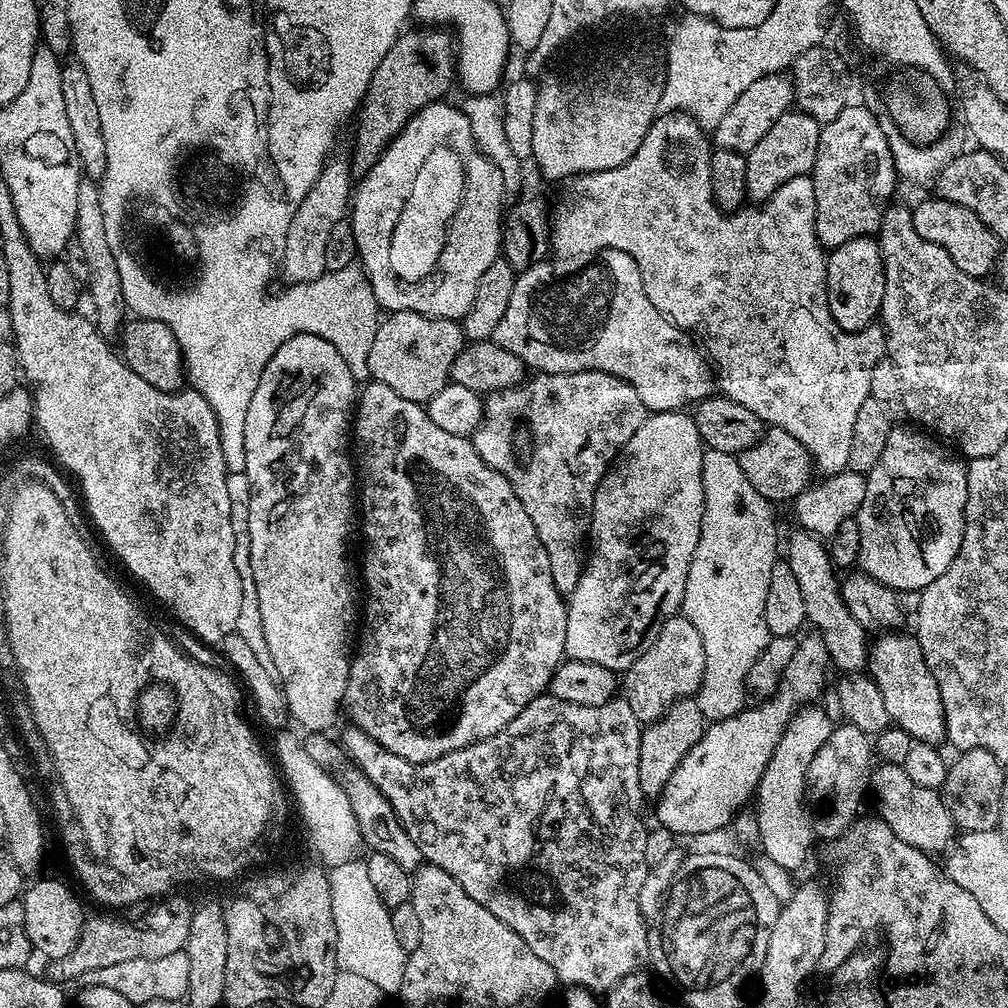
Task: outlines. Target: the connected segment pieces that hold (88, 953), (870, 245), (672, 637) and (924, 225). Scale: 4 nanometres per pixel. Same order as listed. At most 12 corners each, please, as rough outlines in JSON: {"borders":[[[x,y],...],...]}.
{"borders":[[[194,904],[160,908],[149,928],[89,915],[61,981],[130,958],[181,951]],[[872,236],[827,253],[828,309],[844,332],[879,317],[884,256]],[[672,614],[635,657],[622,698],[642,722],[699,693],[698,626]],[[931,199],[912,229],[942,246],[963,272],[987,277],[994,233],[974,210]]]}

